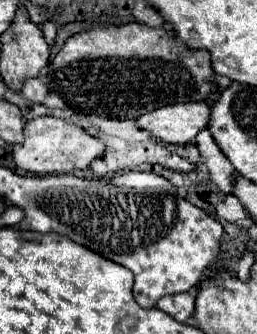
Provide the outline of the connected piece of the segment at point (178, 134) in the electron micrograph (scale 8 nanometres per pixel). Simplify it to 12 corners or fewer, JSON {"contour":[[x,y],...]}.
{"contour":[[178,103],[140,115],[138,127],[174,145],[208,125],[206,103]]}

